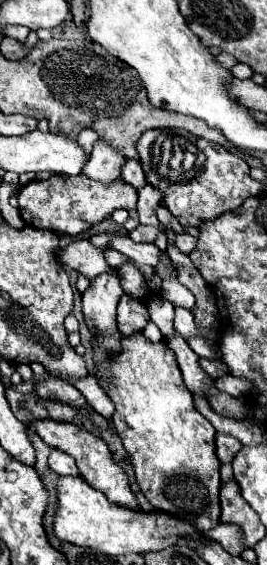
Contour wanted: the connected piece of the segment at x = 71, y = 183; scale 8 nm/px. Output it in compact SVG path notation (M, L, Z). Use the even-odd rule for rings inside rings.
M52 175L48 181L32 181L24 185L18 193L18 203L20 203L20 217L24 223L38 227L38 229L50 229L56 233L66 233L66 235L80 235L82 231L90 229L92 225L100 223L104 217L112 215L114 209L136 209L136 189L124 183L122 179L102 185L94 179L88 179L84 175L78 177L64 177L64 175Z

